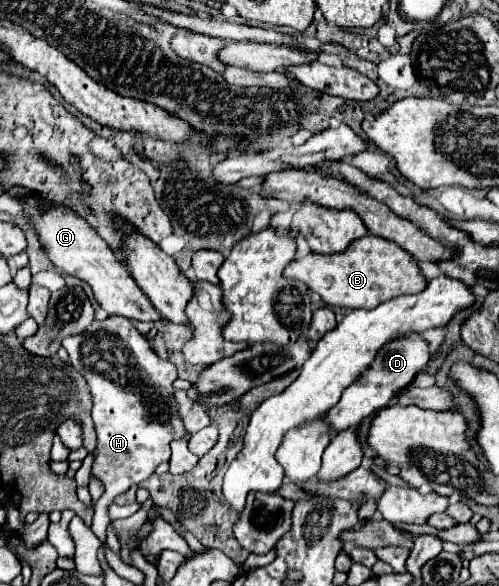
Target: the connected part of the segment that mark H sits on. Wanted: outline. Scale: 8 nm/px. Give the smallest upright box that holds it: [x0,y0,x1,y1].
[62,317,188,543]

